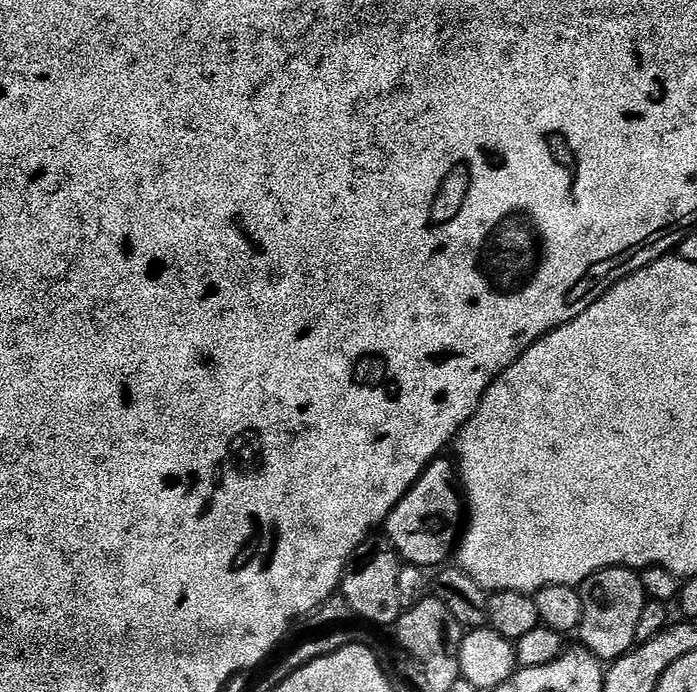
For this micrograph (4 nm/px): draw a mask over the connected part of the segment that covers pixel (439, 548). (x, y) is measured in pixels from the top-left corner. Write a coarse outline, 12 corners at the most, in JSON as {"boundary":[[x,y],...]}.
{"boundary":[[437,458],[394,506],[405,565],[443,565],[462,532],[453,461]]}

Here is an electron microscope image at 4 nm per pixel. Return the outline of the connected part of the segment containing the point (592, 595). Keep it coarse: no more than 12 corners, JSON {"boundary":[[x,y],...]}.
{"boundary":[[607,568],[581,587],[581,643],[602,662],[632,650],[648,597]]}

